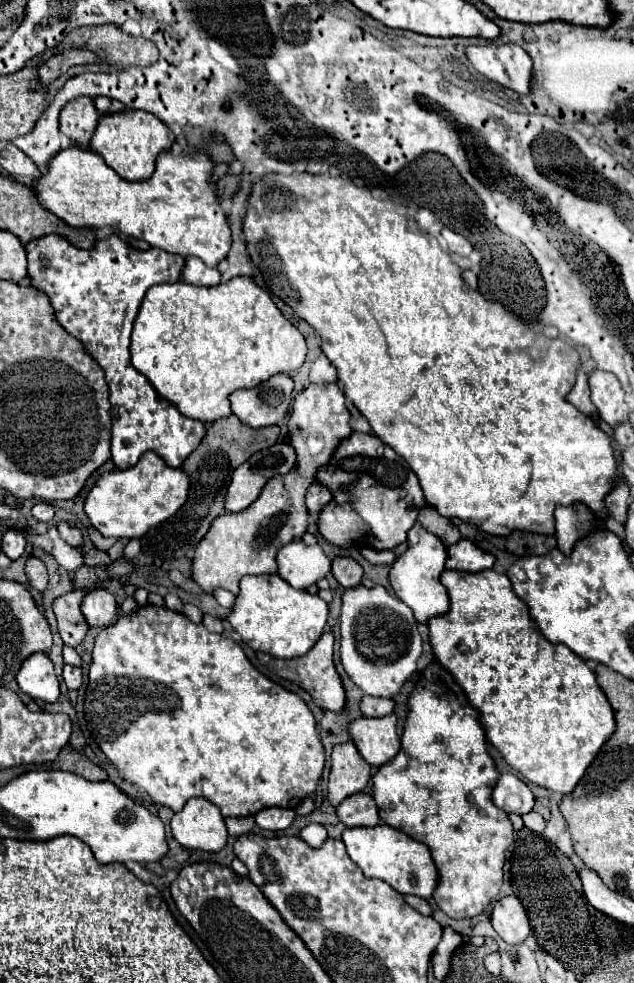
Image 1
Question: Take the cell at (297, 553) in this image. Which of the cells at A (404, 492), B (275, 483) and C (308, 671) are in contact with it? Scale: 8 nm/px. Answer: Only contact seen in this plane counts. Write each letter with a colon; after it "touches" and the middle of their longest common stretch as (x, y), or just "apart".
A: apart
B: touches (279, 549)
C: apart

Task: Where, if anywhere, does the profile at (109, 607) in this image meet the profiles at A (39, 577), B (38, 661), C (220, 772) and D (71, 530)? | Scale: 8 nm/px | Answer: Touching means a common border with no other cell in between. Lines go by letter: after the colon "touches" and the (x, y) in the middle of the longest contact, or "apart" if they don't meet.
A: apart
B: apart
C: touches (113, 623)
D: apart

